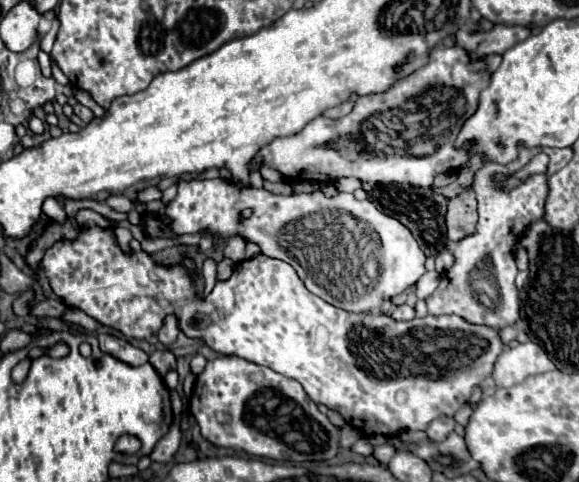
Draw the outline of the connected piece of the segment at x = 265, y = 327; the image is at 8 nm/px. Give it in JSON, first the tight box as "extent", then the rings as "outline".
{"extent":[40,225,504,435],"outline":[[[98,225],[94,227],[86,227],[78,233],[76,239],[60,239],[56,241],[52,247],[48,247],[44,251],[44,257],[40,259],[40,275],[46,275],[48,281],[50,281],[50,287],[52,291],[72,309],[80,309],[84,311],[86,315],[90,315],[92,319],[96,319],[98,323],[102,325],[108,325],[116,331],[120,331],[122,335],[126,337],[134,337],[134,339],[150,339],[152,335],[156,335],[160,331],[160,327],[164,325],[164,319],[168,315],[174,315],[178,319],[178,329],[190,337],[190,339],[202,339],[212,351],[220,353],[220,355],[232,355],[232,357],[240,357],[240,359],[246,359],[246,361],[254,361],[256,365],[266,365],[270,369],[274,369],[276,373],[282,373],[290,379],[296,379],[304,391],[308,393],[308,397],[316,403],[316,405],[326,405],[328,409],[332,411],[338,411],[348,423],[352,423],[358,431],[362,431],[364,435],[398,435],[402,431],[408,431],[408,429],[420,429],[424,431],[428,427],[428,423],[440,415],[454,415],[464,403],[470,401],[470,395],[472,395],[472,389],[474,385],[482,383],[490,373],[492,373],[492,367],[494,367],[494,361],[496,357],[502,353],[504,345],[500,343],[498,339],[498,333],[490,327],[484,327],[484,325],[472,325],[472,323],[466,323],[462,317],[458,315],[440,315],[440,317],[432,317],[432,315],[426,315],[426,317],[414,317],[412,321],[394,321],[392,317],[388,315],[374,315],[374,313],[348,313],[344,309],[336,309],[334,305],[322,301],[320,297],[316,297],[314,293],[310,293],[306,289],[306,285],[302,285],[302,279],[298,277],[298,273],[294,273],[294,267],[286,261],[278,261],[278,259],[272,259],[272,257],[266,257],[266,255],[256,255],[252,259],[246,259],[246,261],[240,261],[234,265],[234,271],[232,275],[226,279],[226,281],[220,281],[216,279],[216,285],[214,289],[210,291],[210,295],[206,297],[200,297],[198,291],[196,291],[196,283],[194,283],[194,277],[198,275],[198,267],[194,263],[194,259],[182,259],[182,263],[176,263],[176,265],[158,265],[150,253],[146,251],[130,251],[130,253],[124,253],[116,241],[116,235],[112,229],[102,229]]]}

